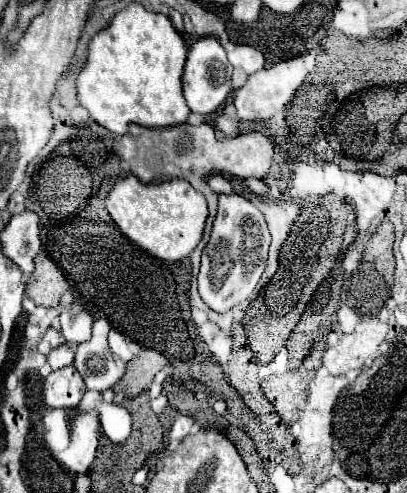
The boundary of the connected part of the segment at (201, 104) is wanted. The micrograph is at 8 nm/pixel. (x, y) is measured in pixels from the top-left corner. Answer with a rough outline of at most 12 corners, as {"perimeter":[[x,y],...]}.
{"perimeter":[[216,38],[196,40],[182,74],[190,112],[216,112],[232,64]]}

